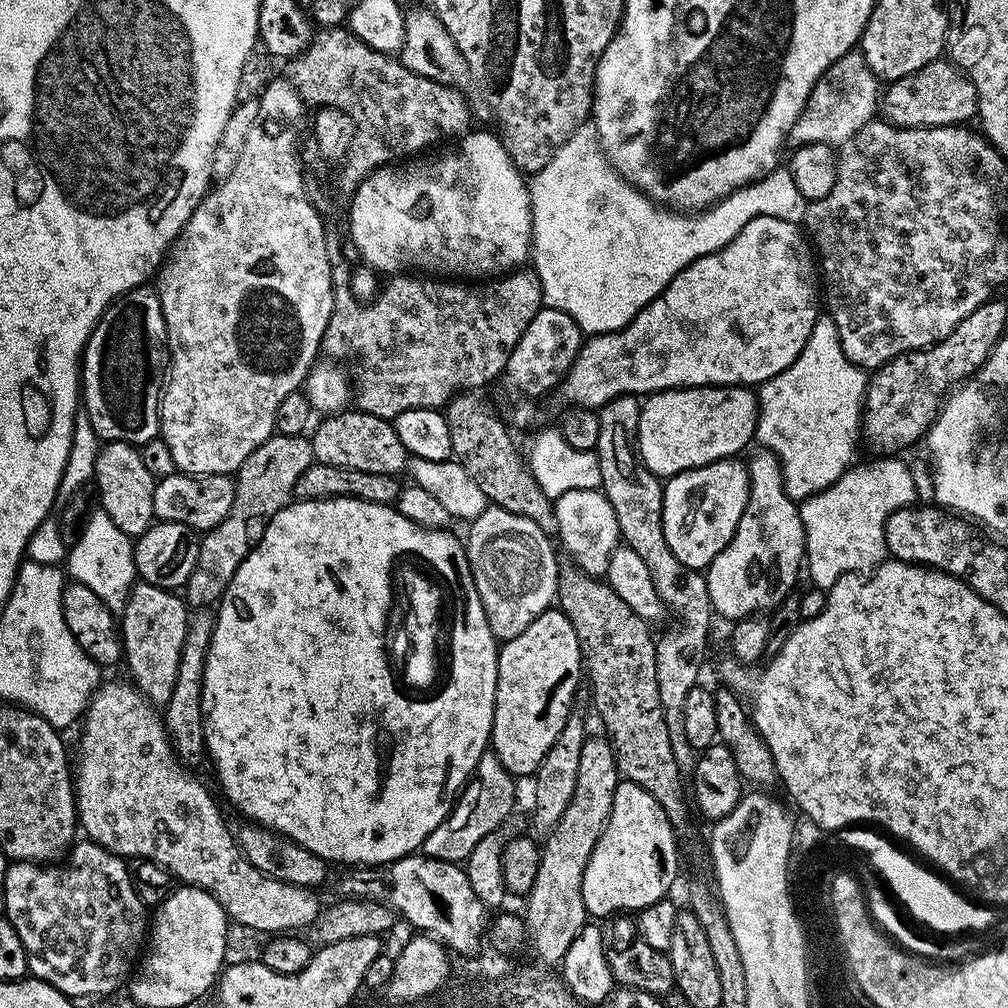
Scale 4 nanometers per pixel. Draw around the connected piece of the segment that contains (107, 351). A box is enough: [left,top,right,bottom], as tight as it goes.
[82,286,168,445]

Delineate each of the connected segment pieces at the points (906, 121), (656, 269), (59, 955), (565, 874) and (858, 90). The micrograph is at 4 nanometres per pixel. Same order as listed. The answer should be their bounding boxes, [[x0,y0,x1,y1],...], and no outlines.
[[882,58,979,128],[530,130,808,333],[2,838,150,998],[526,739,621,965],[794,50,882,146]]

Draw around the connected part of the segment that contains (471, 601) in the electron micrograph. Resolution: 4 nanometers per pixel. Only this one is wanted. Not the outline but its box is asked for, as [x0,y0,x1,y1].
[202,496,498,866]

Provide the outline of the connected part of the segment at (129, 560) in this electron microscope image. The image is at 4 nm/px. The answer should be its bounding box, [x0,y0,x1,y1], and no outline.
[66,510,138,609]

